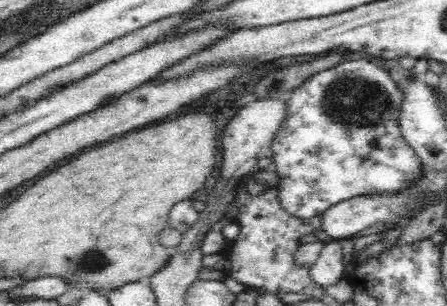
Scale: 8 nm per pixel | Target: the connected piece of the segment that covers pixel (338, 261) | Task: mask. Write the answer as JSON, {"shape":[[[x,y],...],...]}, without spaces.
{"shape":[[[339,239],[324,244],[320,258],[309,267],[309,275],[317,285],[331,287],[345,278],[344,252]]]}

